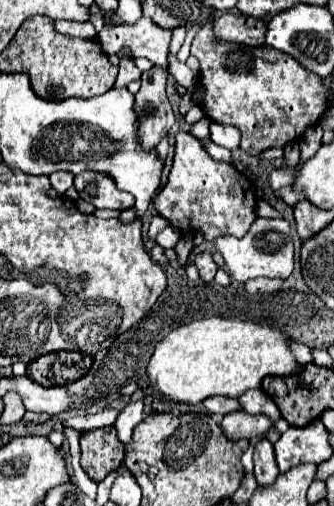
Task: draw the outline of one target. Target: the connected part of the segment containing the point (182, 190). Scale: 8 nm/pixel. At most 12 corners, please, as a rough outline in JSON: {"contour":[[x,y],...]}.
{"contour":[[178,132],[154,198],[182,236],[242,238],[256,216],[250,178]]}

